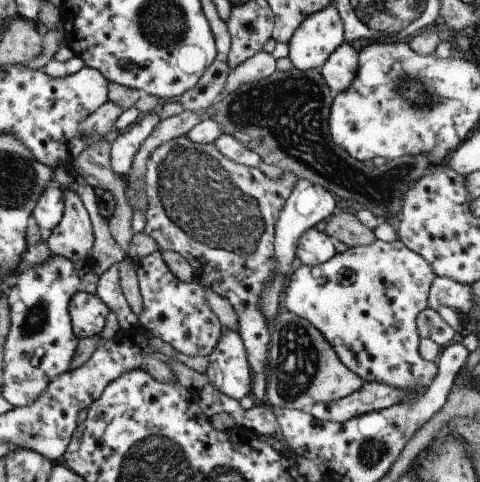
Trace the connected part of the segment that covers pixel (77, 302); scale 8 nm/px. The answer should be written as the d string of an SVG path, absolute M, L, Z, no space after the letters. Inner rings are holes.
M76 293L69 306L74 334L79 339L99 337L106 316L110 314L108 305L95 293Z

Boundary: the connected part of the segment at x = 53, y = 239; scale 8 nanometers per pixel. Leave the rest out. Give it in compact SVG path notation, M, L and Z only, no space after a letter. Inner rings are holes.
M59 185L65 209L62 220L45 238L52 254L78 262L90 259L94 250L93 224L80 195L69 186Z

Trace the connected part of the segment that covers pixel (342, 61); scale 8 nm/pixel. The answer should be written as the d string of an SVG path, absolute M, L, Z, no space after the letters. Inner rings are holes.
M342 43L318 69L334 93L346 90L357 76L359 52Z

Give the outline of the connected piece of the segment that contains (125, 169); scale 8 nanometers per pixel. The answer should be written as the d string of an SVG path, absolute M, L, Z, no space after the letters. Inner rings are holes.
M144 113L128 132L110 139L111 167L116 174L126 179L142 141L150 136L159 122L157 114Z

